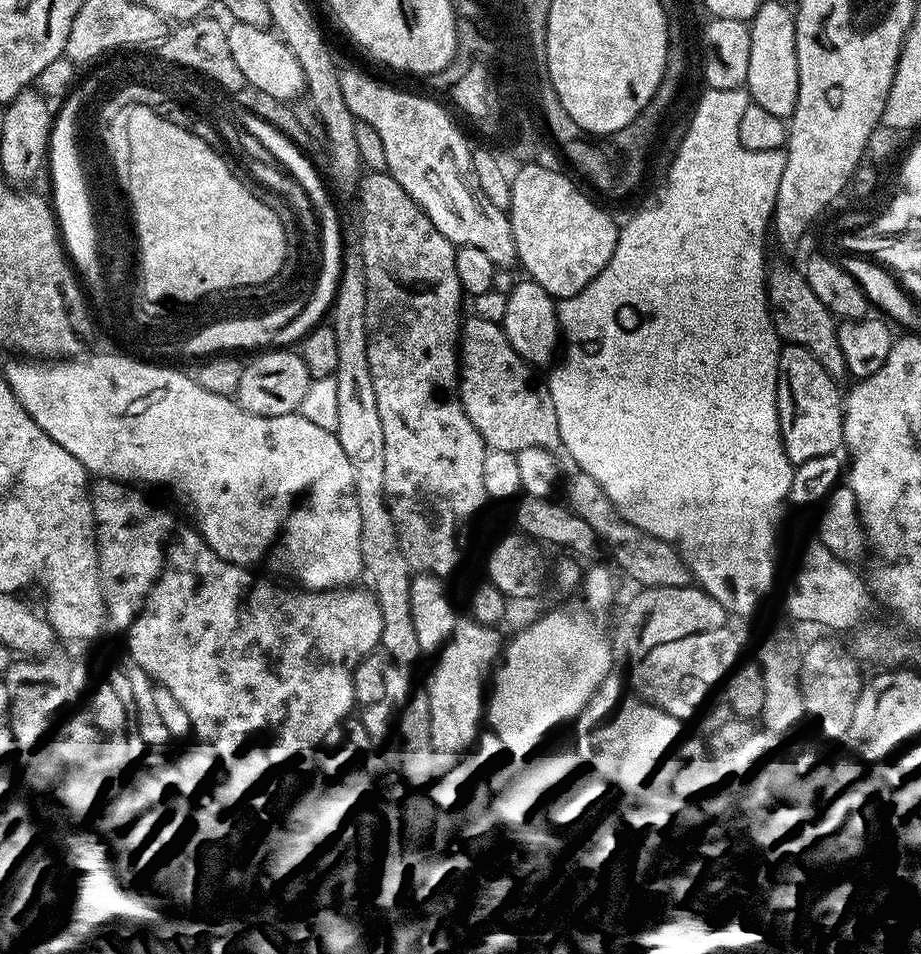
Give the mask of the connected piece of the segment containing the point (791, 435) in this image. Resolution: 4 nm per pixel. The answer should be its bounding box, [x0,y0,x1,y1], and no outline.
[776,344,844,466]

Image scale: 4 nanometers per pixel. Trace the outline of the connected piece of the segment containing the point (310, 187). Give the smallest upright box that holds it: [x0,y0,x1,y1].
[270,151,342,348]

